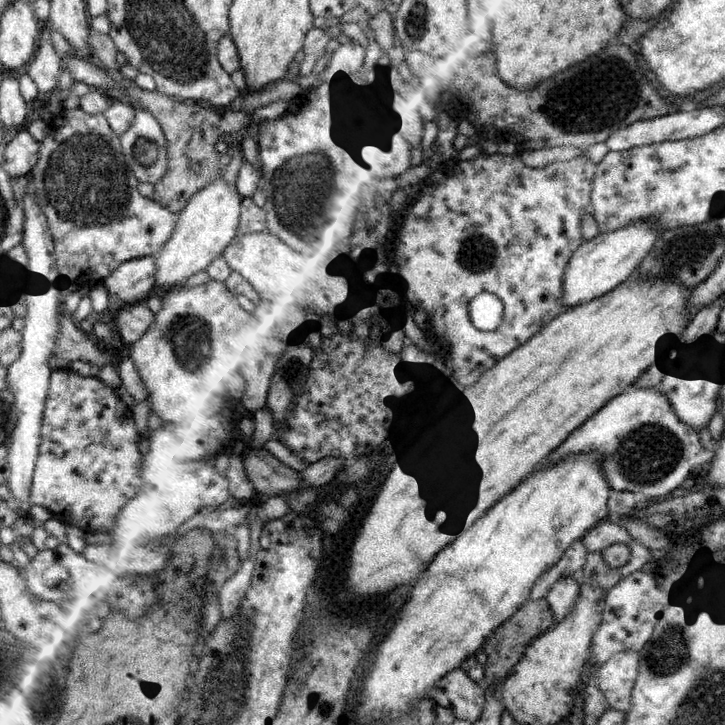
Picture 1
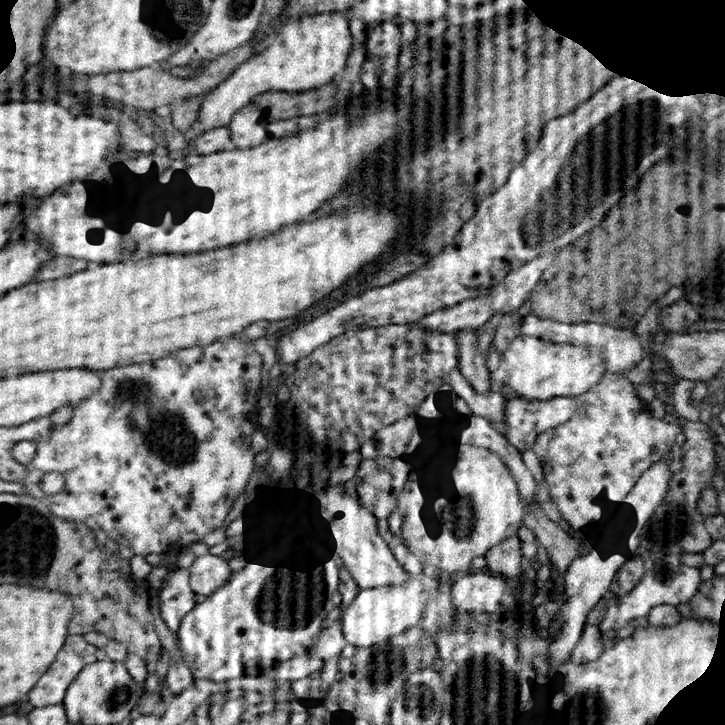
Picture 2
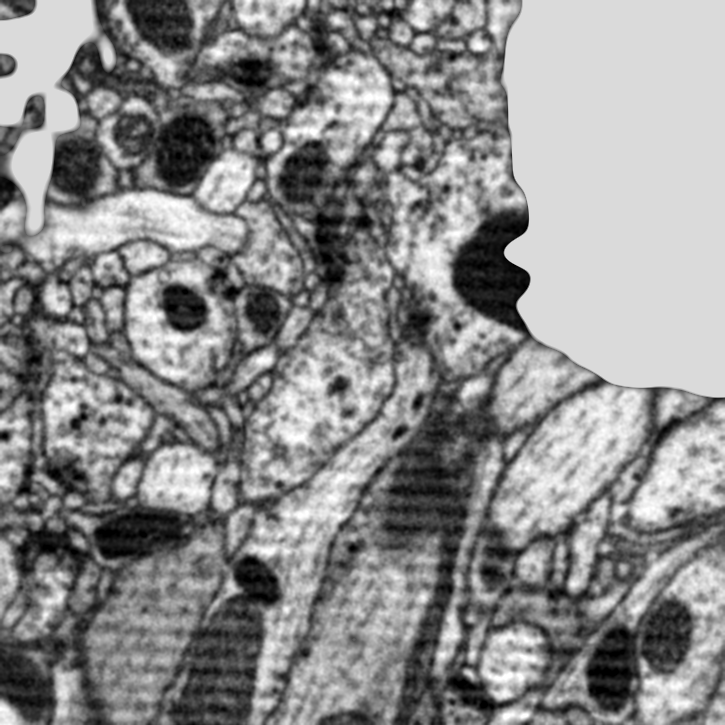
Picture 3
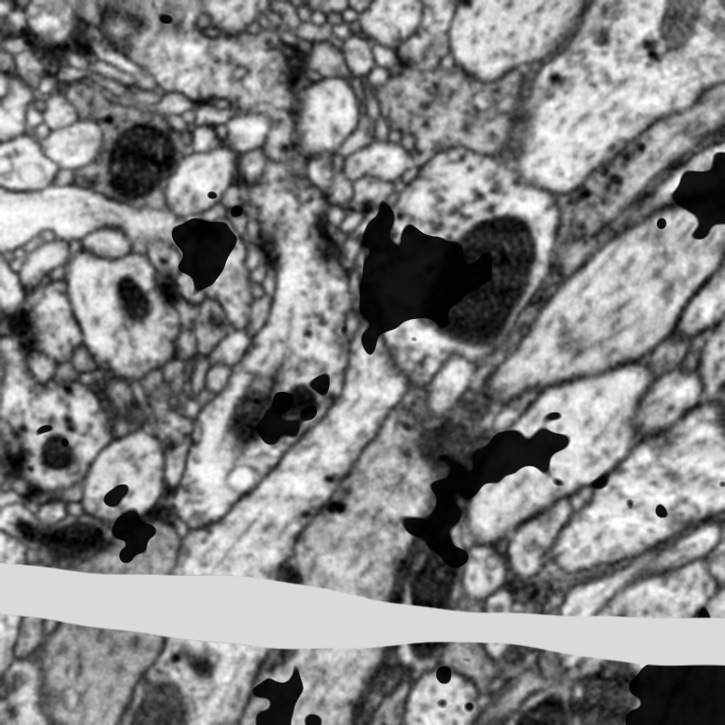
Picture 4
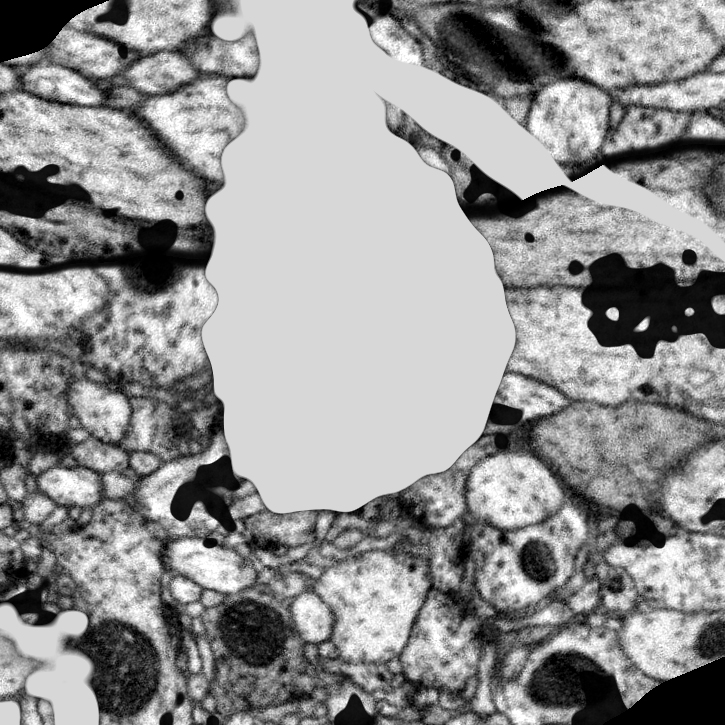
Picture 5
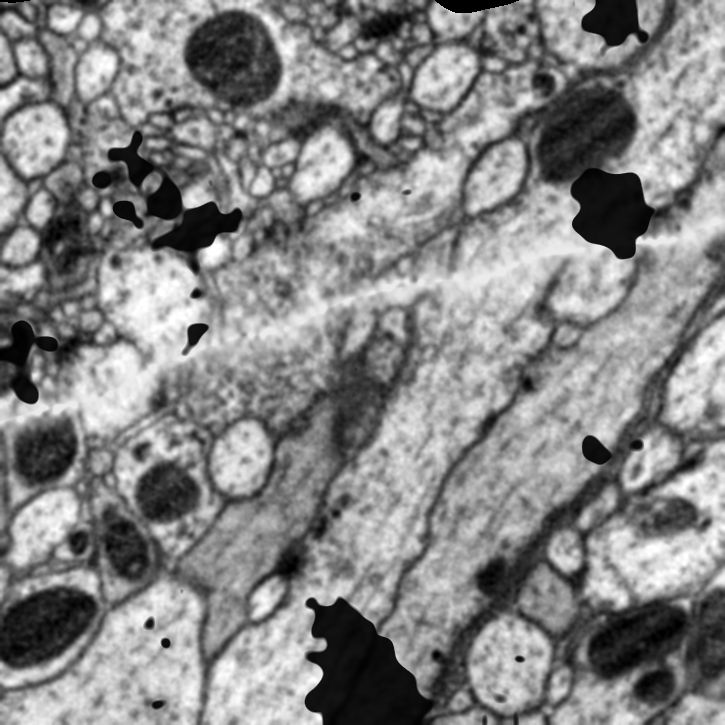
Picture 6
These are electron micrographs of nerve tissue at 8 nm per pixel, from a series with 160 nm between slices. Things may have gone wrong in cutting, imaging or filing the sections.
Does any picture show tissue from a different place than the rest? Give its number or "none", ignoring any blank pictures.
none

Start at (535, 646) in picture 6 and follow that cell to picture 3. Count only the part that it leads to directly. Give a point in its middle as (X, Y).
(516, 658)

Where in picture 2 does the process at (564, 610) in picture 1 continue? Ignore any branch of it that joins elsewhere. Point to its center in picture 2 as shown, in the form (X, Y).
(248, 127)

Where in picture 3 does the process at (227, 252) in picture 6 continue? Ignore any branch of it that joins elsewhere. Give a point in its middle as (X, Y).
(139, 258)

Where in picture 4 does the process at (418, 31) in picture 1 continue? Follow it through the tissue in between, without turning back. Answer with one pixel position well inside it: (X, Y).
(396, 14)

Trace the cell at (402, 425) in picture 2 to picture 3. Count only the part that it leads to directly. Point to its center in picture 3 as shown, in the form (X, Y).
(298, 320)

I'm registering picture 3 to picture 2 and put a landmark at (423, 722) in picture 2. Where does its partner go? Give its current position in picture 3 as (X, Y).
(129, 123)

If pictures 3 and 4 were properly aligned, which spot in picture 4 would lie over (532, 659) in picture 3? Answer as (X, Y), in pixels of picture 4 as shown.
(474, 718)

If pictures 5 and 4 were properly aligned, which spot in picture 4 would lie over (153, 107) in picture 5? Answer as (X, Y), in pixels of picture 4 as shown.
(665, 346)

